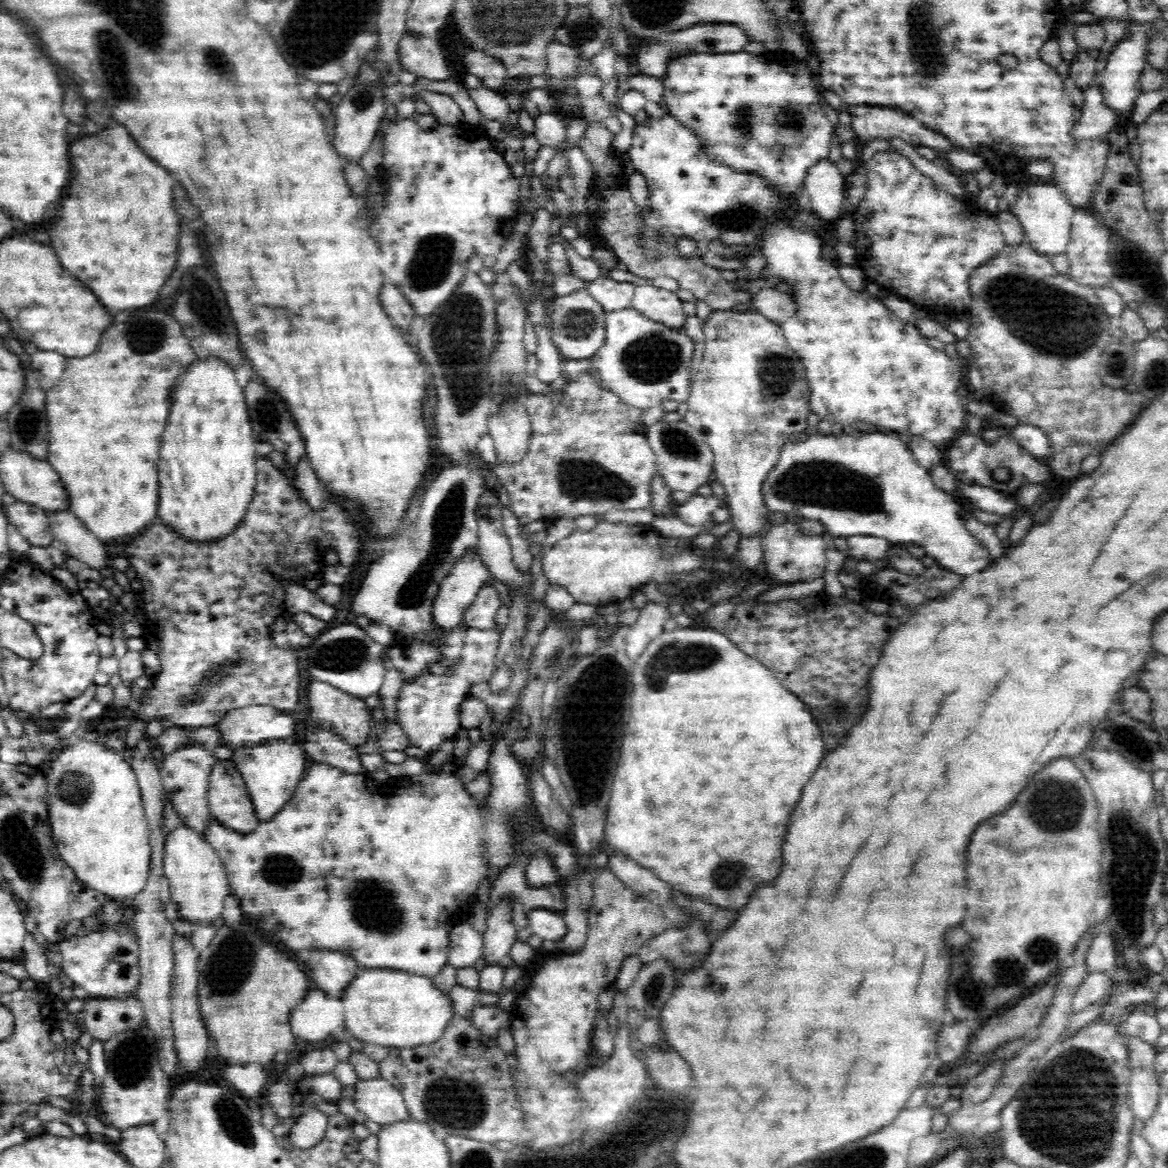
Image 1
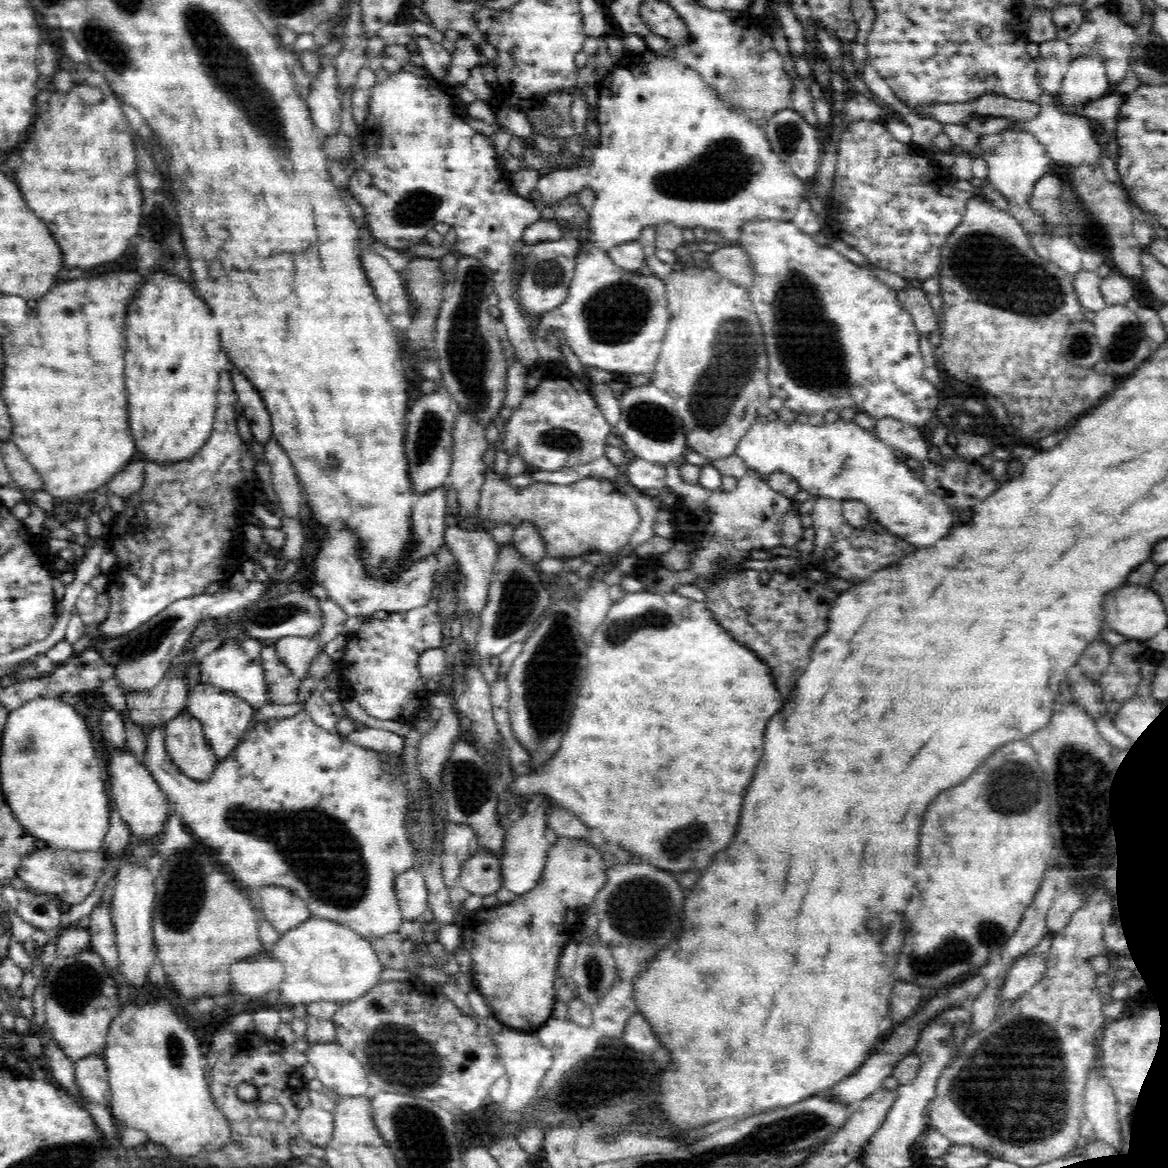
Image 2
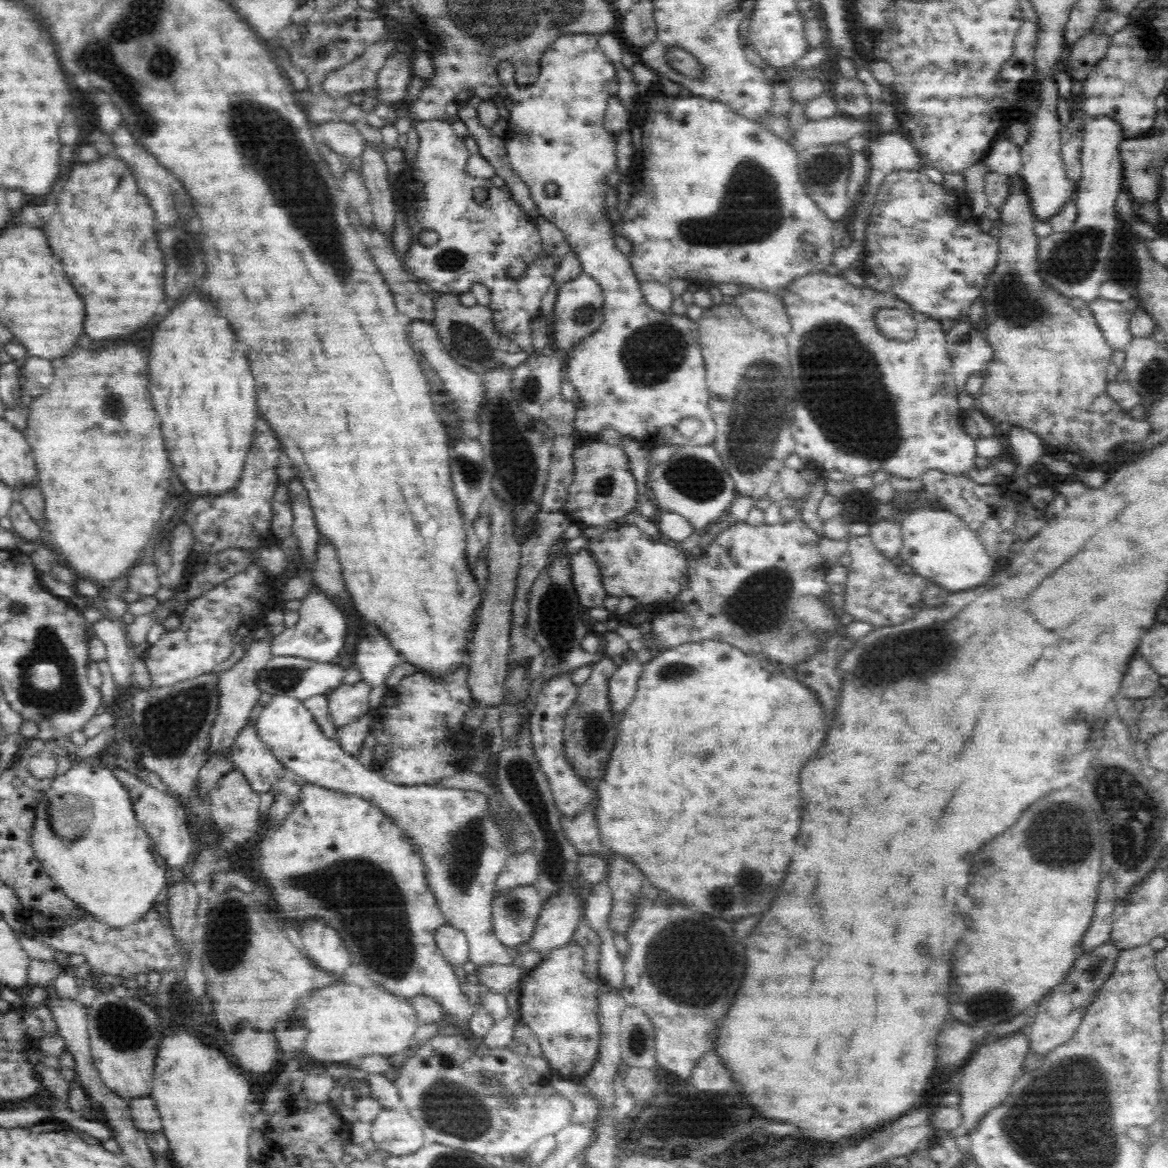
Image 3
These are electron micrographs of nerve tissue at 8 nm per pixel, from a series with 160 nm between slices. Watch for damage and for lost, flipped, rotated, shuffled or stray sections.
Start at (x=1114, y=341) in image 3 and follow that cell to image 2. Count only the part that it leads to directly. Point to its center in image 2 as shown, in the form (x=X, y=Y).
(x=1088, y=286)

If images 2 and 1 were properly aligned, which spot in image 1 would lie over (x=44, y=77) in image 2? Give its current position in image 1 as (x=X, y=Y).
(x=72, y=136)

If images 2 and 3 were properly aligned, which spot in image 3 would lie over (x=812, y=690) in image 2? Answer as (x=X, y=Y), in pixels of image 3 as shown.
(x=855, y=729)

